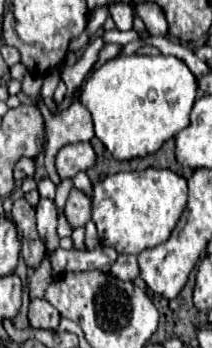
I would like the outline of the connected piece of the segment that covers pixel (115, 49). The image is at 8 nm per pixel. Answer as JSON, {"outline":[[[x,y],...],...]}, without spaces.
{"outline":[[[105,44],[105,46],[101,48],[101,52],[99,52],[99,58],[97,58],[97,62],[93,64],[93,68],[99,68],[99,66],[105,64],[107,60],[121,56],[121,50],[123,50],[121,44]]]}

